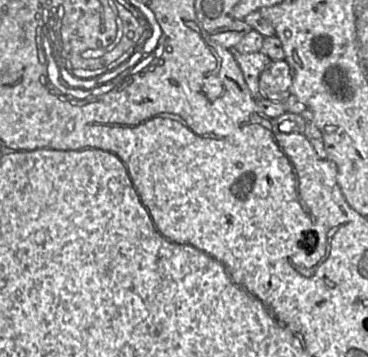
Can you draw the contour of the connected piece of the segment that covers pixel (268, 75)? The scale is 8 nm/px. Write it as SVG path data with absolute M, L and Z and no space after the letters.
M285 59L269 61L261 74L261 92L274 102L284 102L291 95L292 84L292 71Z

